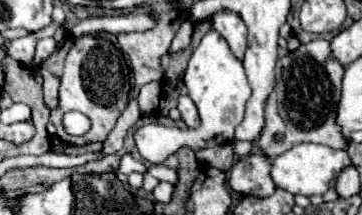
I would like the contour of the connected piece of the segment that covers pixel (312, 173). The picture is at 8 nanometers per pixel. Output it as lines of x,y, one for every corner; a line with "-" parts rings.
297,144
291,150
283,152
281,156
277,156
273,160
273,168
271,168
271,176
277,188
283,188
291,194
303,194
303,196
313,196
313,194
325,194
335,176
339,174
339,154
335,154
337,150
323,146
323,144

